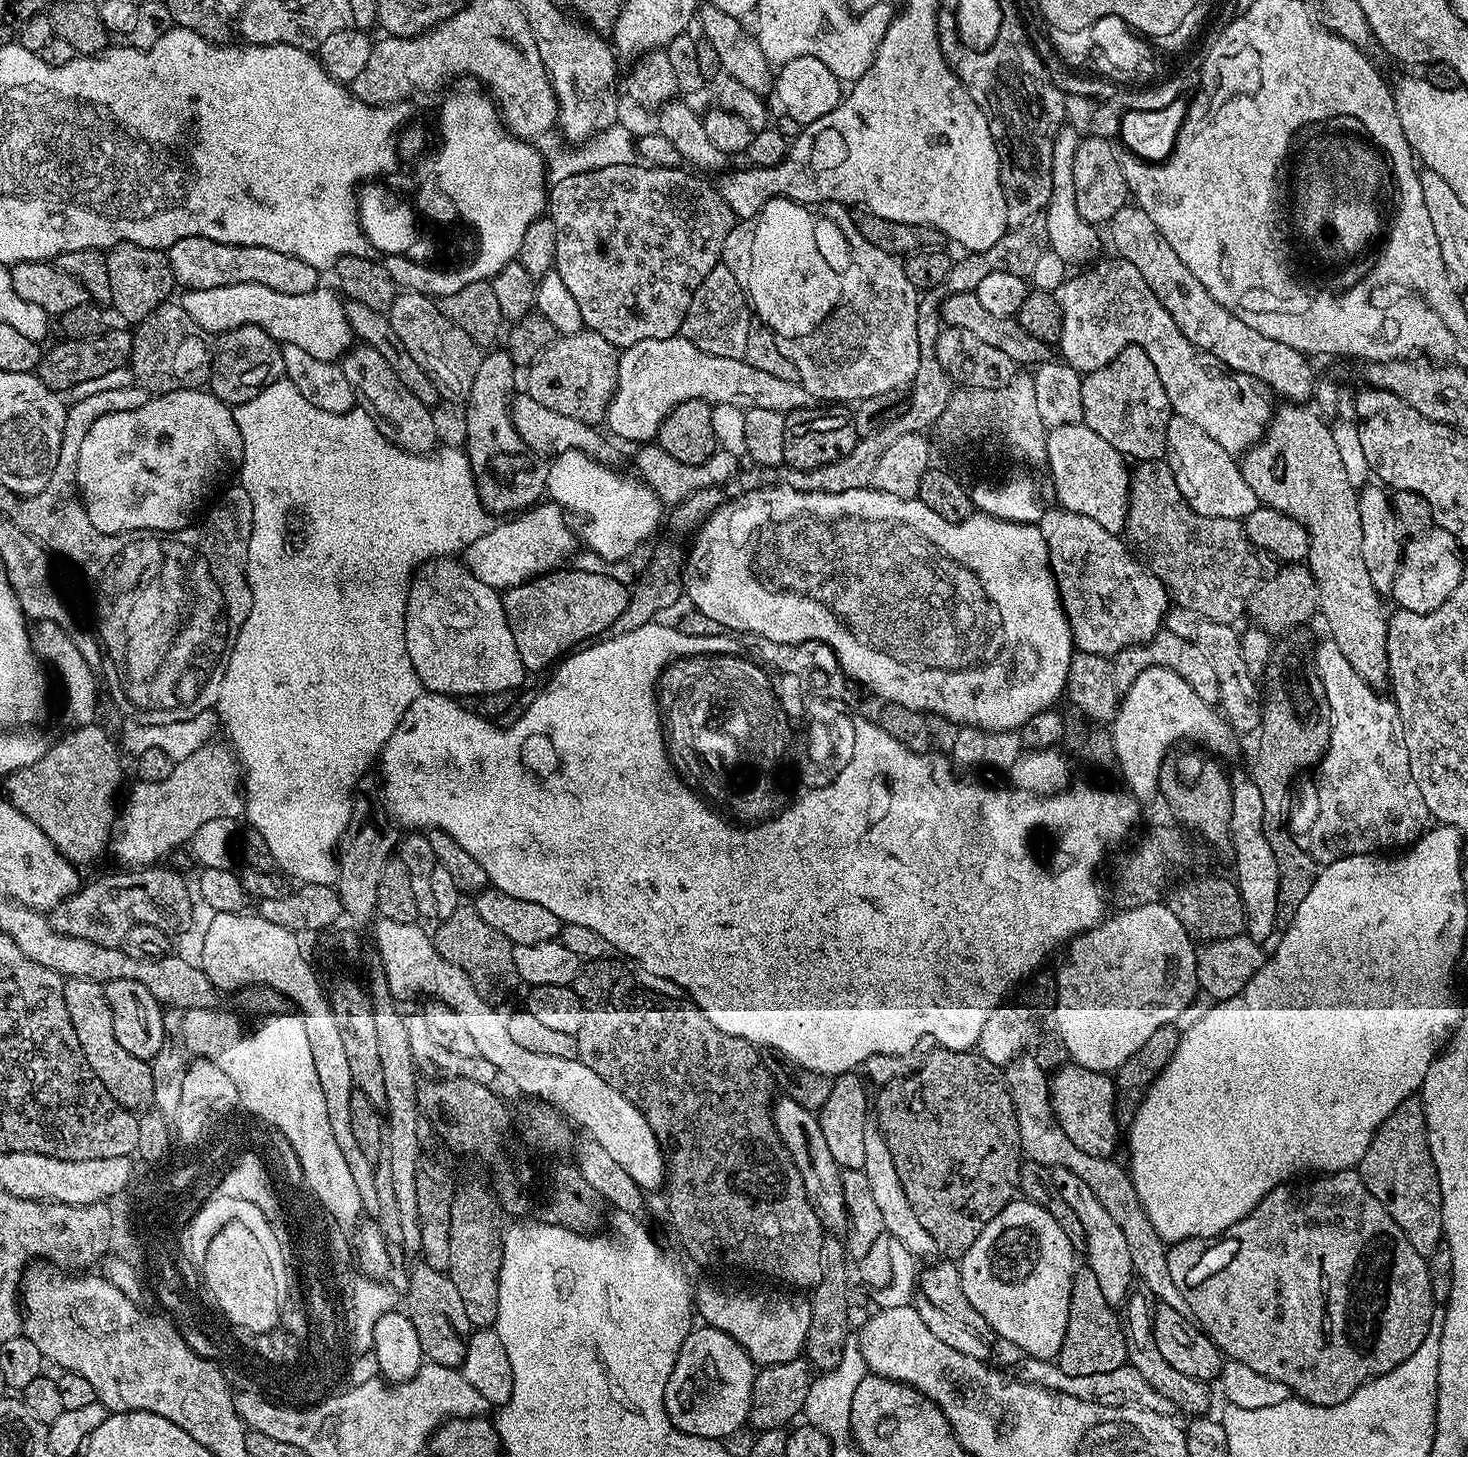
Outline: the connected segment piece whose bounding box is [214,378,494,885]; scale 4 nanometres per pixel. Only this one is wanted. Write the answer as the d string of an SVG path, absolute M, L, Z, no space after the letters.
M287 378L266 386L254 398L250 398L250 402L235 405L234 411L236 425L242 434L244 451L238 469L238 484L250 494L250 502L254 502L246 581L250 586L252 605L246 622L242 622L238 630L232 651L228 654L228 665L224 667L222 686L218 690L214 711L222 728L228 731L228 736L232 739L230 744L242 769L247 823L254 830L258 830L262 838L266 838L266 846L270 846L270 854L277 869L285 877L293 876L300 884L335 885L339 878L337 844L351 820L354 789L360 768L368 763L368 756L379 747L380 741L385 736L394 734L406 710L420 697L420 679L410 662L404 633L408 586L412 583L413 573L421 564L426 564L433 558L459 553L470 542L474 542L474 538L482 538L482 534L486 534L493 527L494 520L478 498L468 453L463 447L441 447L435 454L416 455L404 452L379 433L363 408L351 408L346 414L330 414L330 410L318 410L314 402L298 394L298 386L294 386Z

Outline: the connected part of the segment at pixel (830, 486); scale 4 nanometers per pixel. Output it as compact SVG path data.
M921 299L918 306L918 346L920 347L920 361L918 362L918 374L910 385L910 399L907 408L899 416L884 424L871 438L857 439L854 450L846 454L842 459L830 462L821 468L802 470L790 468L782 463L778 466L747 466L737 470L722 487L704 488L700 492L693 492L683 504L675 509L672 520L680 528L695 529L701 523L702 518L707 518L725 503L726 497L735 498L745 496L759 488L770 488L774 484L780 484L783 488L798 490L799 492L821 492L822 494L842 494L842 490L858 490L869 487L872 483L874 466L878 466L878 458L895 442L902 438L902 434L927 433L942 416L942 410L946 408L946 402L950 402L954 391L954 385L948 379L946 370L942 370L942 362L938 362L936 343L942 327L942 317L937 301Z

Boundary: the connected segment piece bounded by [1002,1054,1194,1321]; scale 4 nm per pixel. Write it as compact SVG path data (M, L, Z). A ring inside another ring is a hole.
M1021 1054L1003 1069L1002 1079L1008 1085L1008 1093L1014 1102L1016 1111L1016 1129L1020 1131L1020 1150L1027 1159L1043 1164L1045 1168L1065 1168L1070 1170L1070 1174L1078 1174L1090 1190L1094 1190L1094 1198L1106 1206L1114 1222L1122 1229L1122 1235L1126 1237L1126 1246L1130 1249L1132 1259L1132 1271L1145 1284L1143 1287L1159 1303L1170 1306L1170 1310L1178 1310L1182 1318L1194 1321L1194 1310L1190 1310L1190 1305L1186 1298L1178 1291L1178 1286L1170 1278L1168 1269L1168 1248L1165 1240L1154 1230L1154 1222L1146 1214L1138 1194L1134 1190L1132 1177L1123 1163L1115 1164L1115 1159L1109 1158L1099 1160L1084 1151L1078 1150L1070 1138L1066 1138L1066 1130L1058 1122L1058 1118L1052 1109L1050 1102L1050 1090L1048 1082L1049 1073L1038 1066L1035 1055Z

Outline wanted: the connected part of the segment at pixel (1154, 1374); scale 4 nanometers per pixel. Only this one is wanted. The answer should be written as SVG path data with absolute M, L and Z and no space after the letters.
M1133 1291L1122 1308L1122 1323L1124 1325L1124 1337L1126 1338L1126 1350L1128 1351L1128 1363L1134 1366L1134 1370L1141 1372L1142 1378L1146 1378L1146 1382L1150 1382L1150 1386L1154 1386L1154 1390L1158 1390L1158 1394L1166 1394L1166 1398L1170 1398L1170 1402L1174 1402L1181 1413L1207 1413L1209 1411L1209 1385L1205 1381L1195 1380L1186 1374L1181 1374L1179 1370L1174 1370L1174 1366L1170 1366L1170 1362L1166 1362L1166 1358L1162 1358L1158 1346L1154 1346L1153 1305L1151 1303L1148 1305L1149 1297L1143 1291L1140 1291L1141 1293L1139 1291Z

